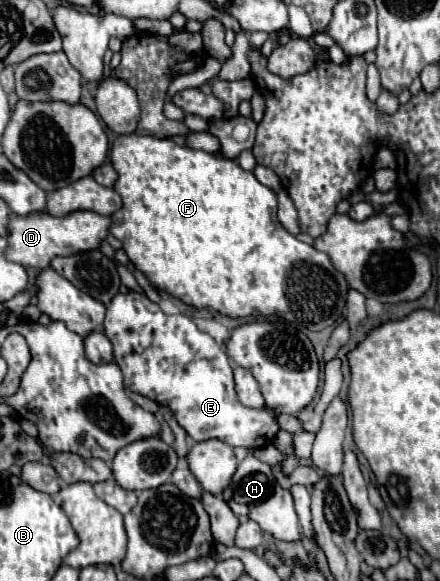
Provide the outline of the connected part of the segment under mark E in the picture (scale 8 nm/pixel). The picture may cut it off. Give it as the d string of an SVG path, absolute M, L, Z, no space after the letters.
M130 291L128 295L118 293L106 307L104 333L112 343L114 361L120 365L124 373L126 389L132 393L140 393L144 397L150 395L150 399L154 399L156 403L168 405L176 421L186 429L186 433L194 441L216 437L224 443L230 443L232 447L242 445L252 449L258 447L260 443L270 443L280 431L276 417L272 417L268 411L252 411L250 407L240 405L234 391L228 355L220 345L216 345L216 341L208 333L198 331L194 321L188 319L186 315L164 315L156 303L134 291Z

